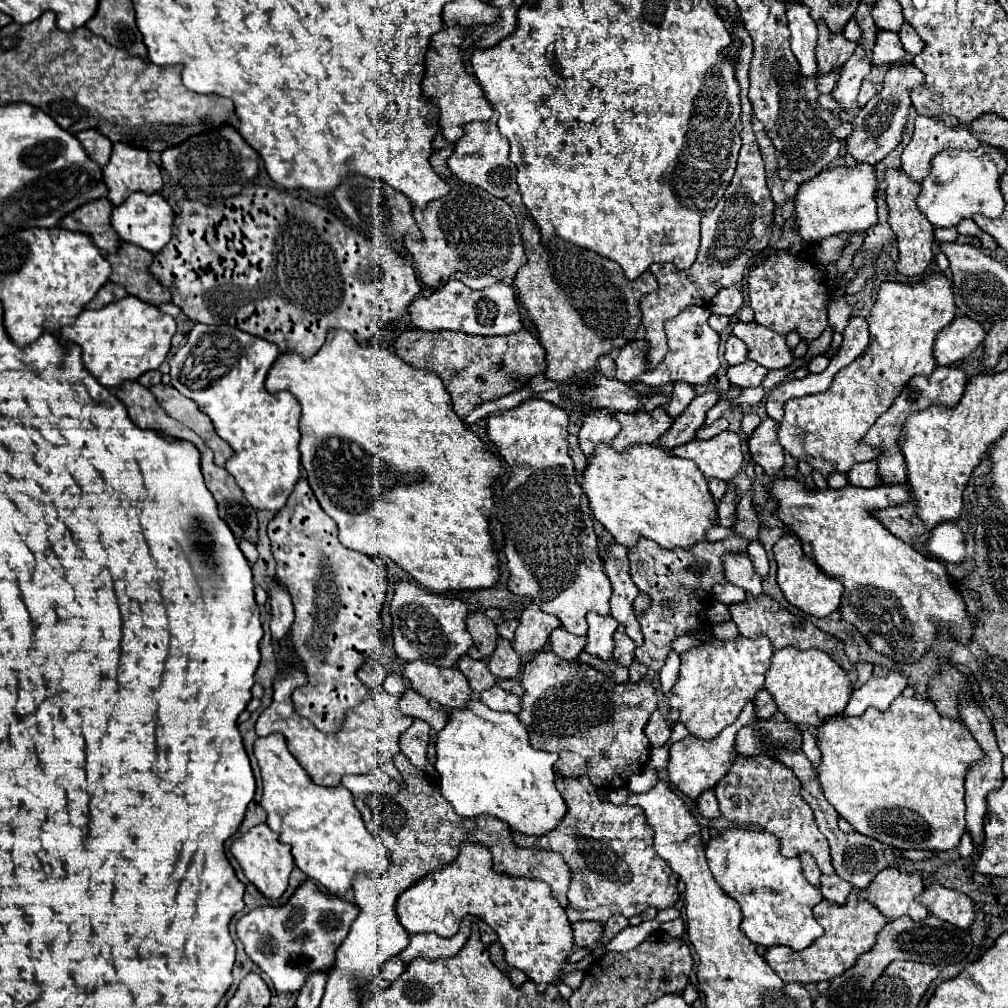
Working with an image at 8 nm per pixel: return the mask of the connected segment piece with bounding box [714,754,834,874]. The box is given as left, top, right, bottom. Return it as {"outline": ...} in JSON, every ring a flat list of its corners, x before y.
{"outline":[[766,754,754,756,754,758,736,756,734,766,726,774,726,778,722,778,716,784,714,794,718,798,720,812,724,818,736,824,758,826,774,834,780,840,780,852,788,858,810,852,816,858,822,874,834,874,828,842,824,834,818,830,810,806,802,800,800,782,790,768,778,764,774,758]]}

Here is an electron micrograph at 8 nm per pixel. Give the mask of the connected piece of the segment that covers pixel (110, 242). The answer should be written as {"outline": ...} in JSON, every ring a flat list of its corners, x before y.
{"outline":[[106,198,92,200,90,204,78,208,78,212,70,212,70,216,66,216,66,220,62,220,60,226,90,236,100,250,118,252,120,240,114,228,110,226,110,214,112,214,112,204]]}

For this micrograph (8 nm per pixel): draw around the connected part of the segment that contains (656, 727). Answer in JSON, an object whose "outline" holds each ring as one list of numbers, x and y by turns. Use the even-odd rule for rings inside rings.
{"outline":[[656,710,646,724,646,736,650,738,650,744,652,746,664,744,670,738,670,732,672,732,670,722,660,714,660,710]]}

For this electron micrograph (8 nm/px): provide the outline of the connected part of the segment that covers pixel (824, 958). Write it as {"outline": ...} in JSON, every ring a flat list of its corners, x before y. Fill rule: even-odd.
{"outline":[[852,890,848,900,840,906,828,900,822,900,820,904,814,906,814,914,818,924,824,928,824,936,820,936,812,946,808,946,802,952,794,952,784,946,776,946,766,950,764,960,774,968,774,972,784,980,784,982,800,982,800,984,810,984,810,982,822,982,822,980,832,980,846,972,846,968,852,968,862,952,868,952,876,944,878,932,886,926,886,916,874,908,868,900,858,898,858,890]]}

